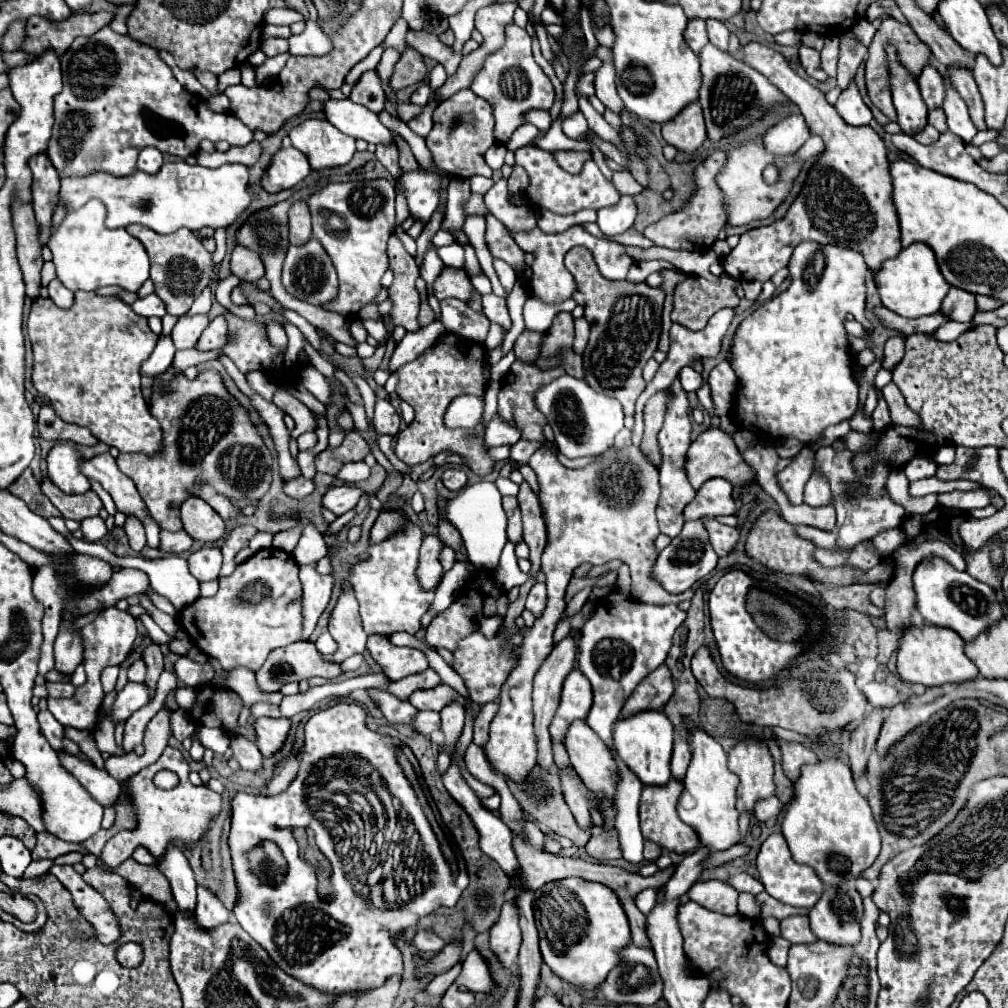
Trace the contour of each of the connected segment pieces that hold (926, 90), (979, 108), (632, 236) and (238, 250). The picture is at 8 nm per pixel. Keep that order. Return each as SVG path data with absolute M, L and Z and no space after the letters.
M927 65L921 71L921 75L917 77L917 83L919 83L919 89L921 89L921 97L923 97L923 101L929 109L943 107L945 79L933 65Z
M949 65L949 81L951 87L961 95L961 99L967 103L969 107L969 115L975 121L977 129L985 129L985 121L983 121L983 101L979 97L975 79L971 75L971 71L963 65Z
M634 227L629 228L624 234L617 235L615 237L608 237L608 239L624 245L637 246L644 249L655 245L652 241L645 238L642 233L639 233L637 230L635 230Z
M237 245L231 255L231 273L243 281L259 281L265 275L265 267L255 253Z

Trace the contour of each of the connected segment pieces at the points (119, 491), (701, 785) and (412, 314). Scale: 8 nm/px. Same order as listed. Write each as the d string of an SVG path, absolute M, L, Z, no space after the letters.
M99 453L91 459L81 459L79 467L89 481L101 483L101 487L113 497L121 513L135 515L143 521L147 533L147 545L157 547L161 529L155 525L155 521L151 521L151 517L147 517L147 511L143 509L143 501L139 497L135 483L125 473L119 471L115 459L109 453Z
M683 717L683 725L687 727L687 743L691 747L691 763L687 769L687 775L683 779L683 793L677 805L679 817L691 825L701 843L707 845L711 851L721 851L729 849L739 841L739 829L737 829L737 819L739 813L735 809L735 789L739 785L739 777L735 777L727 769L727 753L723 747L703 729L695 725L693 719Z
M397 235L391 237L387 253L391 253L389 267L395 271L395 281L389 289L389 297L393 299L393 309L389 315L395 325L403 325L407 331L417 331L419 325L409 325L409 321L415 323L419 313L419 293L415 286L420 277L419 267Z

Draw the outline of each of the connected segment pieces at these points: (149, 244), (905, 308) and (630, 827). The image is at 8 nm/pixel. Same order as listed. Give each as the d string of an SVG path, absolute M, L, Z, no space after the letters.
M127 225L125 227L133 237L137 237L151 259L151 279L155 283L155 293L165 301L167 311L171 315L185 315L199 297L199 293L211 285L211 279L215 277L215 267L213 267L213 253L209 253L201 239L195 237L189 229L179 229L169 235L159 235L151 231L145 225Z
M913 243L907 249L901 249L895 259L885 261L881 273L875 275L875 283L883 305L903 317L923 317L937 313L941 309L943 297L951 289L951 285L941 275L935 253L929 245L923 243Z
M615 757L619 763L619 785L615 795L617 819L615 827L619 831L619 843L623 849L623 857L635 865L643 861L643 835L639 829L639 795L643 783Z

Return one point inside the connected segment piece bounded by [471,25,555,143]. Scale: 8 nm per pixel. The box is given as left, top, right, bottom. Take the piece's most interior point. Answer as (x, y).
(511, 81)

